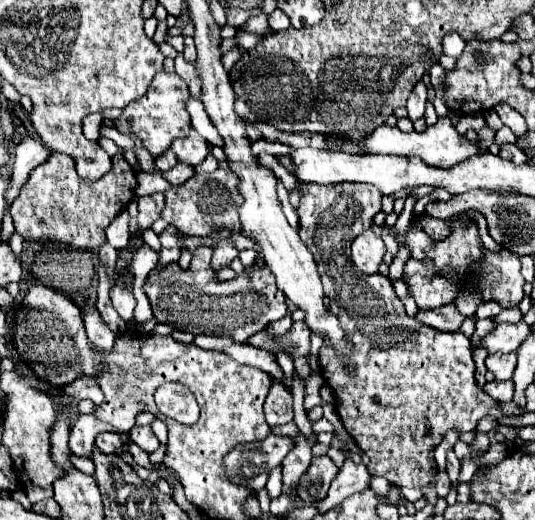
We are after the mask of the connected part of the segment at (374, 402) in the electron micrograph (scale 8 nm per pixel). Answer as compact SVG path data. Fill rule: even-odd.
M342 182L342 184L302 184L302 198L298 204L298 222L300 222L300 238L306 244L306 248L314 254L318 276L324 286L324 294L330 298L330 314L334 314L346 334L350 334L352 352L350 352L350 364L338 362L338 356L326 342L320 348L320 368L322 376L328 382L328 386L334 392L334 408L340 416L346 432L354 438L356 446L370 458L368 470L370 474L384 476L390 484L400 488L420 488L426 492L426 486L434 484L438 498L446 498L452 490L450 478L446 478L444 470L434 468L436 462L432 462L430 452L436 450L436 446L442 442L444 434L448 430L470 432L476 428L476 422L492 414L494 418L502 418L504 414L498 408L498 402L494 402L482 388L478 388L474 378L474 360L470 350L470 340L462 332L440 332L434 330L416 318L410 318L398 302L392 282L382 274L366 276L360 270L354 270L350 262L350 244L352 240L362 234L362 230L372 226L372 218L376 212L380 212L380 200L382 194L376 186L370 184L356 184L356 182Z

